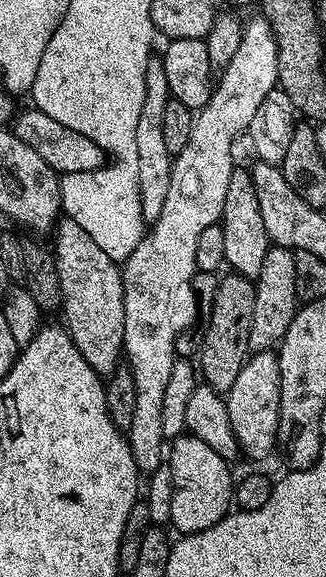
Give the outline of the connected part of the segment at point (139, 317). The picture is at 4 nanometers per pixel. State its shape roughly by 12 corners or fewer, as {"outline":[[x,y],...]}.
{"outline":[[268,19],[172,159],[162,216],[122,263],[136,467],[166,458],[162,399],[196,320],[198,236],[220,221],[232,145],[278,86]]}

